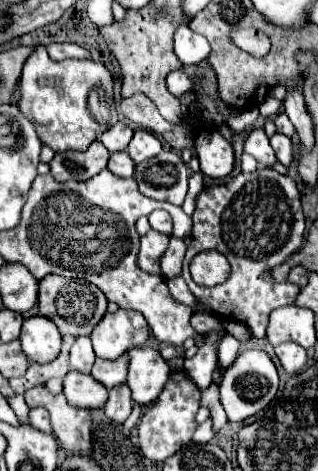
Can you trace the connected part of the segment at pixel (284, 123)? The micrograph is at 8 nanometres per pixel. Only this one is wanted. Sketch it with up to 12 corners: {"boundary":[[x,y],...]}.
{"boundary":[[278,113],[276,123],[278,133],[288,137],[294,135],[294,125],[286,113]]}

